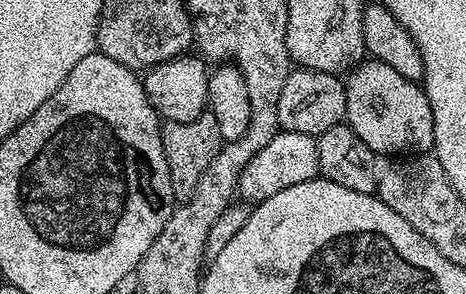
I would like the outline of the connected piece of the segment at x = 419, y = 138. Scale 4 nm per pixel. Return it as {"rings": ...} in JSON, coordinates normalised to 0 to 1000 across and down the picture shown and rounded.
{"rings":[[[785,197],[747,248],[740,316],[740,408],[749,435],[762,442],[762,456],[770,456],[770,469],[779,469],[779,483],[788,483],[811,534],[852,537],[863,524],[929,517],[933,415],[925,347],[916,347],[912,303],[897,276],[865,265],[865,252],[848,252],[839,224]]]}

